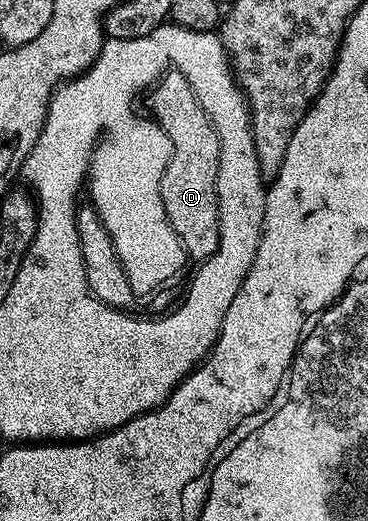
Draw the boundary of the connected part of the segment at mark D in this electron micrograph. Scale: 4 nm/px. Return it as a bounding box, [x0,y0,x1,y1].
[149,70,220,262]

